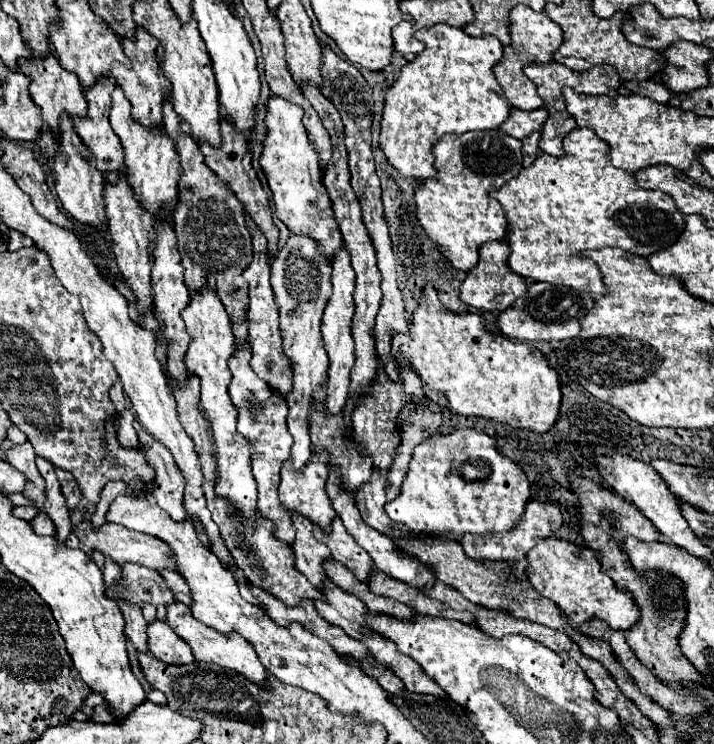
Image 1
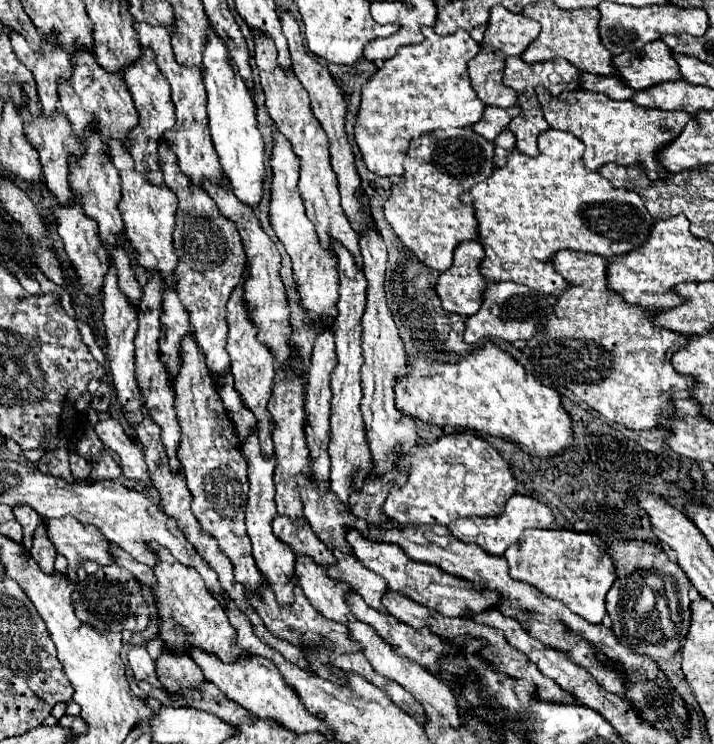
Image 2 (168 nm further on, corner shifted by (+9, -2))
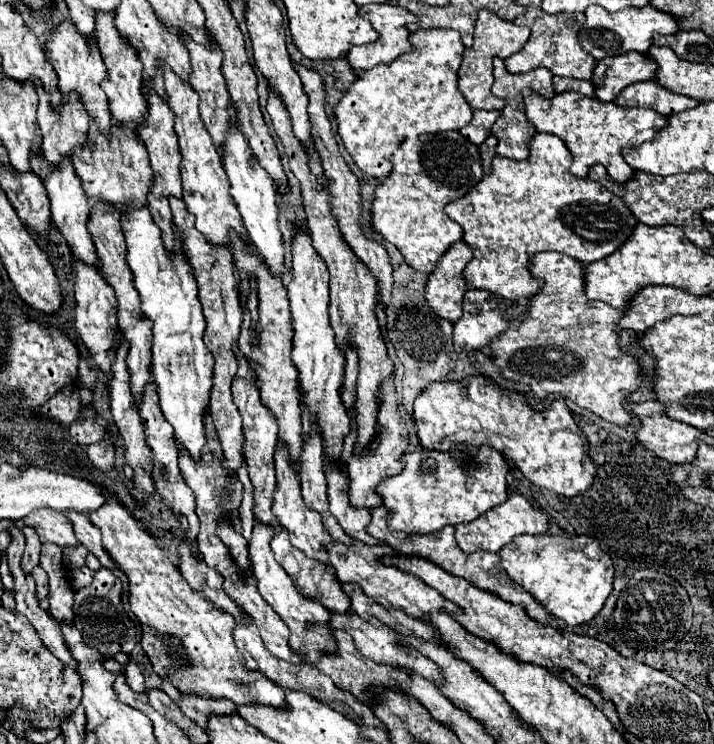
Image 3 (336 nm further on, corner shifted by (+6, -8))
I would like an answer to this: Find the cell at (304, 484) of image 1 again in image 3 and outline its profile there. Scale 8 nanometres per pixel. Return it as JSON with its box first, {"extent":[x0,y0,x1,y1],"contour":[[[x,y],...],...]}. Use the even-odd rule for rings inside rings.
{"extent":[271,530,351,614],"contour":[[[287,530],[279,532],[277,536],[273,536],[271,540],[271,548],[273,548],[273,554],[275,554],[275,560],[285,568],[285,572],[291,576],[291,580],[295,582],[295,586],[299,588],[299,592],[319,604],[323,604],[329,612],[333,614],[347,614],[351,610],[351,600],[349,596],[343,592],[339,580],[335,580],[337,576],[329,574],[327,570],[323,570],[325,566],[319,564],[317,560],[309,560],[307,556],[303,556],[303,552],[299,552],[291,542],[289,542],[289,536],[287,536]]]}

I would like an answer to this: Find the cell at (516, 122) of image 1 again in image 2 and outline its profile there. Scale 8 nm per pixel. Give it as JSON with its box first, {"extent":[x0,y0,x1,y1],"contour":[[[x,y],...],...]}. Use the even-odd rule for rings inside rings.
{"extent":[472,106,520,140],"contour":[[[488,106],[482,120],[472,128],[480,136],[494,140],[500,132],[504,132],[508,128],[508,122],[512,122],[512,118],[516,118],[516,114],[520,114],[520,106],[512,106],[512,108],[492,108],[492,106]]]}

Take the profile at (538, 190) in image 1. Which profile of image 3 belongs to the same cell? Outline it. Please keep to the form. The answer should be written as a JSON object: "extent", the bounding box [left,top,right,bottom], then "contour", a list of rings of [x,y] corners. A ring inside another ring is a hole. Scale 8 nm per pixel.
{"extent":[443,134,637,300],"contour":[[[533,134],[529,140],[529,156],[525,160],[511,160],[495,156],[491,162],[491,174],[467,192],[467,196],[449,202],[443,212],[463,228],[463,240],[471,246],[473,258],[463,270],[463,278],[471,288],[483,288],[495,292],[507,300],[529,298],[541,284],[529,272],[529,256],[543,250],[567,254],[579,262],[595,262],[613,254],[633,232],[637,218],[631,216],[625,202],[609,192],[605,186],[593,180],[575,178],[569,172],[571,152],[551,134]]]}

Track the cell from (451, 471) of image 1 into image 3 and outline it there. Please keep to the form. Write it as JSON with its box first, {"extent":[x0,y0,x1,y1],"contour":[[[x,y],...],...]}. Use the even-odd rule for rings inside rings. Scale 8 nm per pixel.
{"extent":[375,446,509,534],"contour":[[[489,446],[471,448],[467,450],[467,456],[477,464],[473,476],[463,474],[461,464],[455,462],[449,452],[417,450],[403,454],[403,470],[375,488],[389,510],[389,526],[407,534],[431,534],[447,524],[455,526],[471,522],[487,510],[503,504],[507,500],[505,474],[509,472],[505,458],[501,460],[501,454]]]}

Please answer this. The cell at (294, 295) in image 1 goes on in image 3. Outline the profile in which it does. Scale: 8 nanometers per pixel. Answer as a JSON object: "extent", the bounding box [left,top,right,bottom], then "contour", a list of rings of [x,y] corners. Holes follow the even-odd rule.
{"extent":[273,442,333,566],"contour":[[[279,442],[277,446],[277,452],[275,452],[275,468],[277,468],[277,490],[275,490],[275,500],[273,500],[273,514],[277,516],[277,520],[283,524],[283,528],[287,530],[289,534],[289,540],[295,548],[299,548],[307,558],[311,560],[319,560],[323,564],[329,566],[329,556],[327,556],[327,550],[325,546],[333,542],[333,538],[329,536],[329,532],[325,530],[323,522],[321,522],[321,516],[313,510],[309,510],[303,502],[303,496],[301,496],[301,486],[299,486],[299,480],[295,476],[295,470],[291,468],[289,464],[289,454],[287,454],[287,448]]]}

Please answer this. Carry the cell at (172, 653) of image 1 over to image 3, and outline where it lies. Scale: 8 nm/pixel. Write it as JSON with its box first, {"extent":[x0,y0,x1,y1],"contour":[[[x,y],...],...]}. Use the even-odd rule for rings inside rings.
{"extent":[179,694,237,728],"contour":[[[181,694],[179,708],[195,724],[199,724],[199,728],[207,724],[209,714],[233,714],[237,710],[237,706],[231,704],[231,700],[219,700],[219,698],[211,700],[211,698],[199,698],[193,694]]]}

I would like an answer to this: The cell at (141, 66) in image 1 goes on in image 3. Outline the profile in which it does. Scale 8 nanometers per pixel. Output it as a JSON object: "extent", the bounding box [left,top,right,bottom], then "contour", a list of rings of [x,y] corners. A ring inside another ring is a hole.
{"extent":[139,92,181,254],"contour":[[[145,92],[147,94],[147,102],[149,102],[149,116],[147,116],[147,126],[141,128],[139,138],[143,140],[149,158],[151,158],[151,168],[155,174],[155,186],[151,188],[149,196],[147,196],[147,208],[155,220],[155,224],[161,228],[161,238],[165,250],[169,254],[173,254],[175,250],[175,234],[173,234],[173,220],[171,220],[171,210],[169,210],[169,196],[181,198],[181,174],[179,174],[179,164],[181,164],[181,156],[179,156],[179,146],[177,146],[177,136],[173,130],[173,112],[169,110],[167,102],[163,102],[155,92]]]}

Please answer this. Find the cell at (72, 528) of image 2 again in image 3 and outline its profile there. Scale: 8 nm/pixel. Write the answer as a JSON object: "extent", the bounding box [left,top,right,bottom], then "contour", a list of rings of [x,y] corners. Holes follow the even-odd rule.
{"extent":[19,508,77,546],"contour":[[[41,508],[39,512],[31,512],[31,516],[19,520],[19,528],[23,526],[31,526],[41,542],[55,542],[57,546],[77,544],[71,522],[61,512],[51,512],[49,508]]]}

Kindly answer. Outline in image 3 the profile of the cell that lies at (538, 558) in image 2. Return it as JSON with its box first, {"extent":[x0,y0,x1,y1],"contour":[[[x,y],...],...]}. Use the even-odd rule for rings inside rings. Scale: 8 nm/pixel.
{"extent":[501,534,613,624],"contour":[[[523,534],[511,540],[503,550],[501,556],[501,570],[523,590],[527,590],[541,606],[547,608],[549,614],[561,618],[567,624],[583,624],[593,620],[599,610],[603,608],[611,586],[613,586],[613,562],[611,558],[599,548],[599,544],[591,536],[551,536],[551,534]]]}

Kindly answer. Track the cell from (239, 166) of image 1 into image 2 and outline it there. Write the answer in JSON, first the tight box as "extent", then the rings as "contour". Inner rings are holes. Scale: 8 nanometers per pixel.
{"extent":[202,178,292,364],"contour":[[[222,178],[216,186],[212,186],[212,182],[204,182],[202,188],[210,194],[210,198],[216,202],[220,212],[226,218],[230,218],[232,222],[236,222],[236,226],[238,226],[238,232],[242,236],[242,244],[244,244],[244,250],[248,256],[248,264],[250,264],[250,280],[244,286],[244,298],[250,308],[250,318],[258,326],[258,340],[264,342],[272,350],[278,364],[286,364],[286,360],[290,356],[292,326],[290,326],[288,296],[286,296],[284,284],[278,274],[280,272],[280,254],[278,254],[274,242],[270,240],[270,236],[262,230],[260,220],[258,220],[256,212],[252,210],[252,206],[244,206],[244,202],[238,202],[238,198],[232,194],[232,186],[228,186],[228,178]]]}

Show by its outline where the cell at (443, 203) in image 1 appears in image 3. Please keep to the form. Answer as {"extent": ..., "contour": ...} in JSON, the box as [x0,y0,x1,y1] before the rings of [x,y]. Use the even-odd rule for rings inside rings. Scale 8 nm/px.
{"extent":[371,132,483,274],"contour":[[[459,132],[423,134],[417,140],[403,140],[391,164],[391,176],[375,188],[371,228],[397,246],[411,268],[429,274],[443,252],[463,238],[463,228],[445,216],[443,206],[465,196],[483,178],[479,148]]]}

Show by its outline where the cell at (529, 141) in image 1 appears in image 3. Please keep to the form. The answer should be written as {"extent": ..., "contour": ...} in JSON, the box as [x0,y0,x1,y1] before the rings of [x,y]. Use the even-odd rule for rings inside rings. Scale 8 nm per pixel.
{"extent":[479,136,497,174],"contour":[[[489,136],[483,146],[479,146],[479,154],[481,154],[481,166],[483,166],[483,172],[489,174],[491,172],[491,158],[495,156],[495,146],[497,146],[497,140],[493,140],[493,136]]]}

